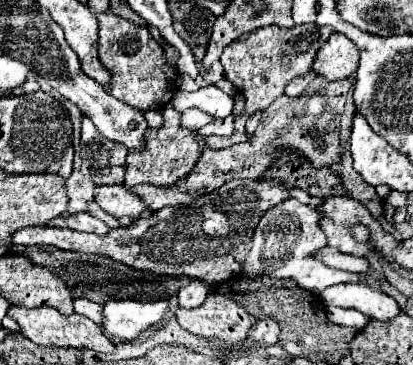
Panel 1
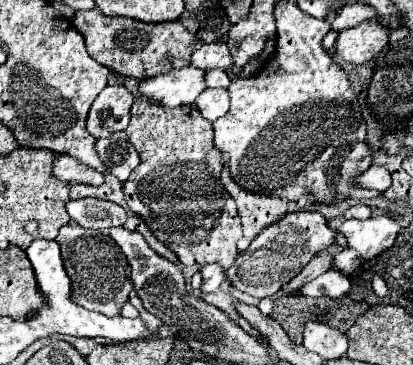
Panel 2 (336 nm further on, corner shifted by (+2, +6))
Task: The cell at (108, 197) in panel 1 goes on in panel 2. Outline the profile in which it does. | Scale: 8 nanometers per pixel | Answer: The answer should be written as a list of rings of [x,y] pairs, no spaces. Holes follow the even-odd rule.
[[[59,154],[55,158],[53,174],[65,182],[81,182],[81,184],[91,184],[91,186],[101,186],[105,182],[105,176],[101,172],[97,172],[95,168],[89,168],[89,166],[81,164],[79,160],[65,156],[65,154]]]

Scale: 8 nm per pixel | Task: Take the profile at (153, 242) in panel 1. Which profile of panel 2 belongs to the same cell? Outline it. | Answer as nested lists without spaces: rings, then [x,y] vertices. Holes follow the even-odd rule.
[[[67,224],[59,230],[55,240],[61,246],[63,264],[73,284],[73,300],[87,310],[117,316],[127,302],[133,284],[129,278],[131,270],[119,270],[123,260],[117,260],[117,244],[113,238],[107,232],[89,232],[87,228],[79,228],[79,224]]]

